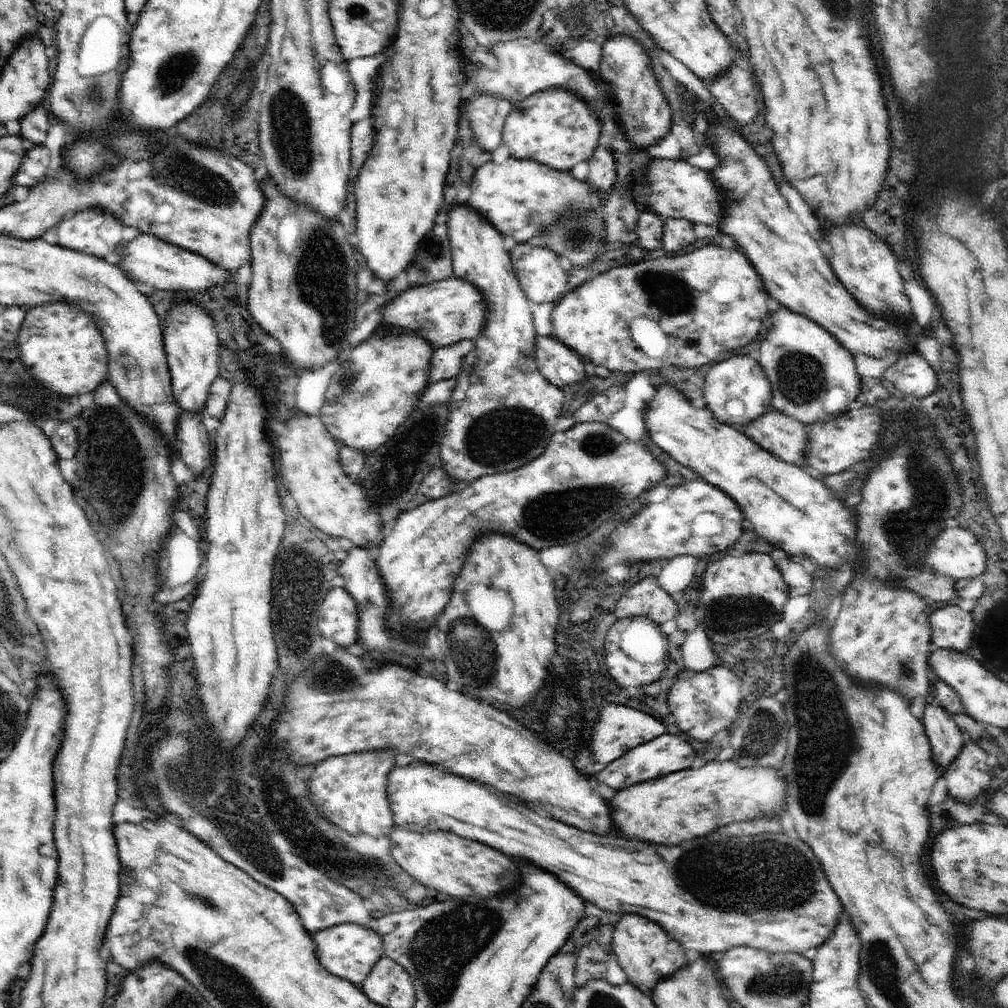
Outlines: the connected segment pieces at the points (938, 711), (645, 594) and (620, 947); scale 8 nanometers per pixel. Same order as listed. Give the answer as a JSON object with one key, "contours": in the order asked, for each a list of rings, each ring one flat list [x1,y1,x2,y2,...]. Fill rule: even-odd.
{"contours":[[[928,701,922,718,926,734,931,742,933,759,941,771,958,756,963,745,962,732,952,715,940,705]],[[644,578,632,584,617,602,614,616,618,620,634,617,646,617,662,625,672,620,680,612,679,606,663,588,658,586,656,578]],[[624,914,614,920,611,952,618,956,619,964,627,974,628,982,639,986,647,986,652,990,656,980,664,980,688,963,686,952,681,944,670,940,670,935,654,922,648,922,640,914]]]}

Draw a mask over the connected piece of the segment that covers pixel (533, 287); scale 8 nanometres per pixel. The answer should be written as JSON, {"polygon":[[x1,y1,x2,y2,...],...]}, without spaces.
{"polygon":[[516,243,510,251,520,286,536,304,558,301,568,286,567,266,546,247]]}

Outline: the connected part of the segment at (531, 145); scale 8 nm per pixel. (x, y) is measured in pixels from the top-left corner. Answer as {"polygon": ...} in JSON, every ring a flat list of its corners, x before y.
{"polygon":[[548,87,513,103,503,126,503,142,514,158,530,159,559,171,570,171,576,164,590,160,598,146,600,128,599,114,582,97,564,87]]}

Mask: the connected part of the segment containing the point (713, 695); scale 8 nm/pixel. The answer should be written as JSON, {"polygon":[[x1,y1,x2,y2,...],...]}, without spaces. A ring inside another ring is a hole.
{"polygon":[[716,666,706,672,684,669,671,686,667,701,673,720,684,734,696,740,712,740,722,730,729,730,740,703,744,700,740,678,726,666]]}

